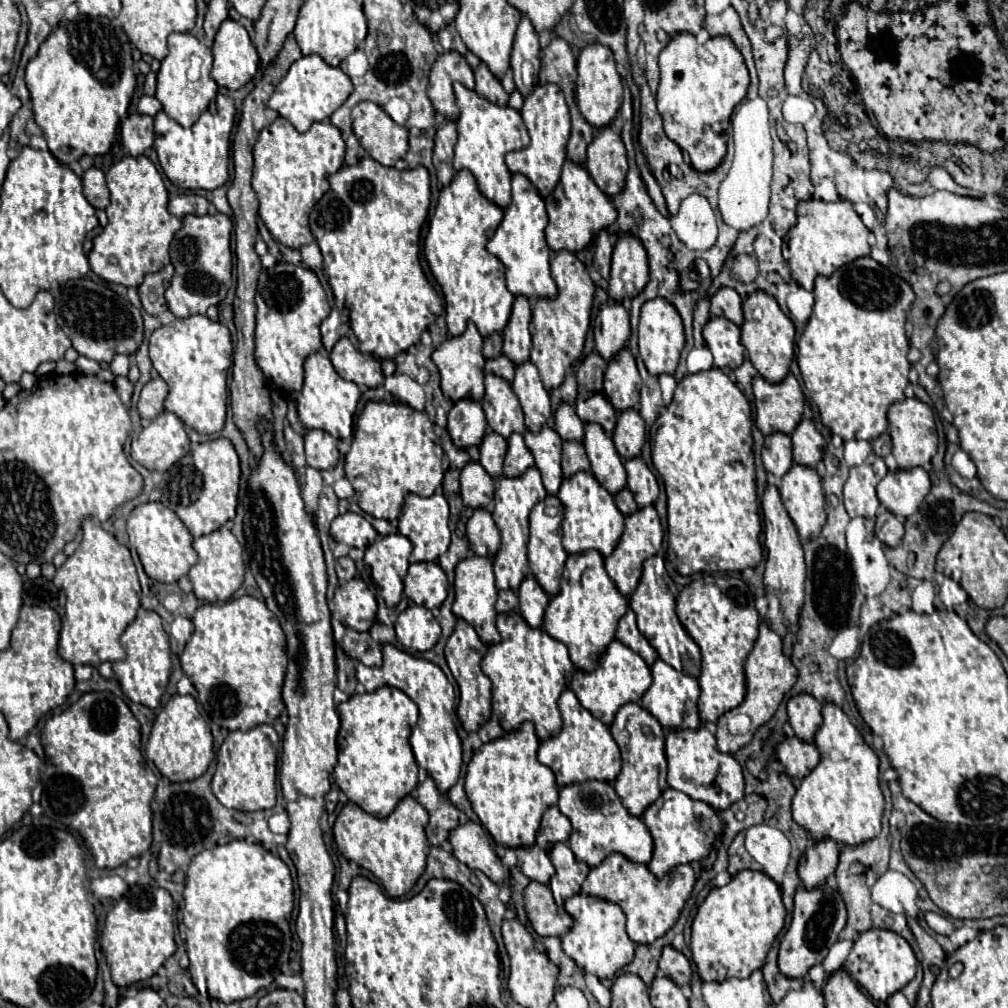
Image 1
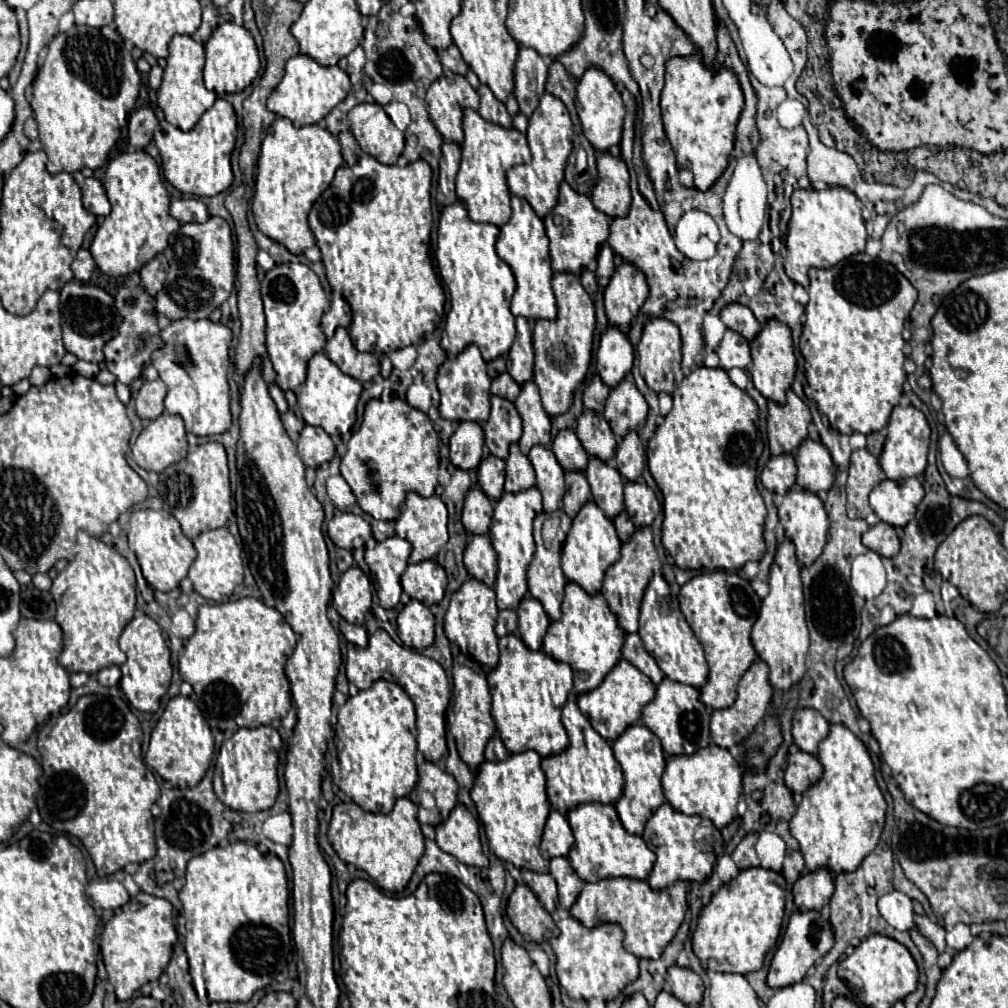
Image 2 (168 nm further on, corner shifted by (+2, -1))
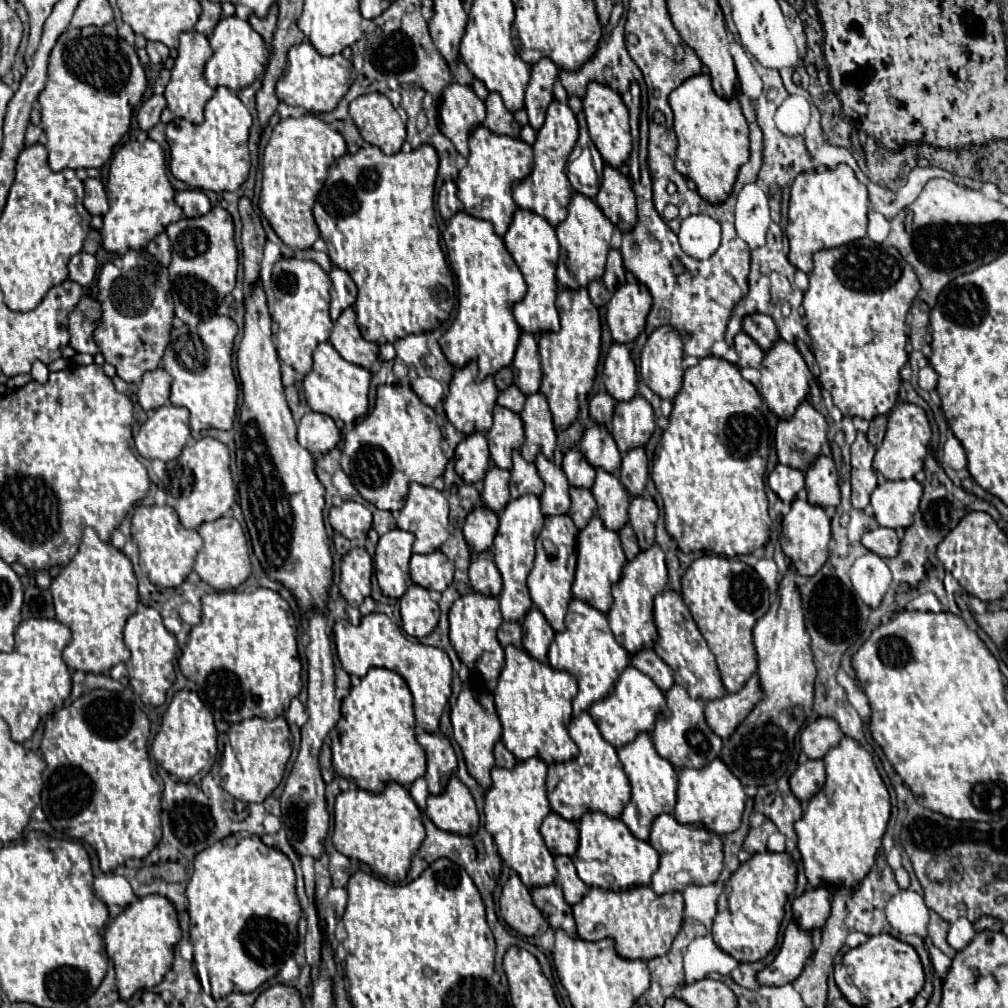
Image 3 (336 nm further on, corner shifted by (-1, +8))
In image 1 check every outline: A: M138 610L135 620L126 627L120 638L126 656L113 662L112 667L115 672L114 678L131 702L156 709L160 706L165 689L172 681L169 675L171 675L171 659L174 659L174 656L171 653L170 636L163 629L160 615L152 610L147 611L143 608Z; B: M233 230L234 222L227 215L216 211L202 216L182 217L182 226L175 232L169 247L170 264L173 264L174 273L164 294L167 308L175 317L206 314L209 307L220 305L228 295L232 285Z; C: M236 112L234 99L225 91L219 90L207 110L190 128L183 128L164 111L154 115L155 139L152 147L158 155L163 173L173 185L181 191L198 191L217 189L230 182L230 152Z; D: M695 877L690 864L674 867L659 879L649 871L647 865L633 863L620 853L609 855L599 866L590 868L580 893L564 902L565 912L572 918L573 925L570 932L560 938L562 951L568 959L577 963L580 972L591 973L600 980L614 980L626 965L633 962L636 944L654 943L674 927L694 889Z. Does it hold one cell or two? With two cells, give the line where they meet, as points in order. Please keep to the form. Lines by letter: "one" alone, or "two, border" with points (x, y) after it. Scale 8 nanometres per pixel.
A: one
B: one
C: one
D: two, border (580, 893), (614, 902), (624, 914), (626, 934), (635, 944)

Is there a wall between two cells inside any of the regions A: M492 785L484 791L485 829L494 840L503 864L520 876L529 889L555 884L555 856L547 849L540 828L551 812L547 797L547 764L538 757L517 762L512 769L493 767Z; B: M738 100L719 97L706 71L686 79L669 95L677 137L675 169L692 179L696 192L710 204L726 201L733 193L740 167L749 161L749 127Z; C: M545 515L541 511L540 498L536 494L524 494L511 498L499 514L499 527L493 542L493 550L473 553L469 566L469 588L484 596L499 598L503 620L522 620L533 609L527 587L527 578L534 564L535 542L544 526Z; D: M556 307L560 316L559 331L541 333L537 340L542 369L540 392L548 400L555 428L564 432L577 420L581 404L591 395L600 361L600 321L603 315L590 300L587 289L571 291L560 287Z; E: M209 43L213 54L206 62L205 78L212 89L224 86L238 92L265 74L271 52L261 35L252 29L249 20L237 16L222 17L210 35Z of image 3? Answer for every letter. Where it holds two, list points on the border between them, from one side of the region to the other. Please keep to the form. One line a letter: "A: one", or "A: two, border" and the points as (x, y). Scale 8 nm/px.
A: one
B: one
C: two, border (491, 551), (493, 562), (502, 582), (499, 597)
D: one
E: one

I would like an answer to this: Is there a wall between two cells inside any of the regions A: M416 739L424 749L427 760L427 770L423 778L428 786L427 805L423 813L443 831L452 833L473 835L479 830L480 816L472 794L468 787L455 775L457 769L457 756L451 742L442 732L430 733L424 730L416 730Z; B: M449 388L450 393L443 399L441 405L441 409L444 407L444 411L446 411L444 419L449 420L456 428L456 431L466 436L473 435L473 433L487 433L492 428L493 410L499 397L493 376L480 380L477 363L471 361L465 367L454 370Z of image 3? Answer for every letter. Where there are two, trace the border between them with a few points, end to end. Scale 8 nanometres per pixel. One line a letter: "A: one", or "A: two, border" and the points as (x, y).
A: two, border (454, 774), (447, 779), (443, 789), (438, 794), (429, 794)
B: one

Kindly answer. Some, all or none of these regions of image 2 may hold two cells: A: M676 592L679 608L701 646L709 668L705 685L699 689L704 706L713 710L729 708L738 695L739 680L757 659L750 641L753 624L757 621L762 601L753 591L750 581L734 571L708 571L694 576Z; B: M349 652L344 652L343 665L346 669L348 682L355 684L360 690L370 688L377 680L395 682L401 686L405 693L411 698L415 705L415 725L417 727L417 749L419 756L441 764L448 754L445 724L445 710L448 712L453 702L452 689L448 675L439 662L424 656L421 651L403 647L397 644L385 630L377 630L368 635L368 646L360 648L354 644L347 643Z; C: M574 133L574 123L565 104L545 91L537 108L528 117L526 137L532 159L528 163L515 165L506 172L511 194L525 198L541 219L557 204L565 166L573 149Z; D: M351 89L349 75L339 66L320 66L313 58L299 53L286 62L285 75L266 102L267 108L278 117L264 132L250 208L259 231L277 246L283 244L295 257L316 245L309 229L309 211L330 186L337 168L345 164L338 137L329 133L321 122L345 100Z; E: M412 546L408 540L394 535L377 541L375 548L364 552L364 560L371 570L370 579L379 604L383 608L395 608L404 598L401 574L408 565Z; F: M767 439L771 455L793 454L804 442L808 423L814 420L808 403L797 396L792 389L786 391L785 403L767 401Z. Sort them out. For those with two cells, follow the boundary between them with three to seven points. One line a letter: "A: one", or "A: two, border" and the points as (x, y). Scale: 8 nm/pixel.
A: one
B: one
C: one
D: two, border (278, 117), (286, 117), (297, 127), (320, 123)
E: one
F: one

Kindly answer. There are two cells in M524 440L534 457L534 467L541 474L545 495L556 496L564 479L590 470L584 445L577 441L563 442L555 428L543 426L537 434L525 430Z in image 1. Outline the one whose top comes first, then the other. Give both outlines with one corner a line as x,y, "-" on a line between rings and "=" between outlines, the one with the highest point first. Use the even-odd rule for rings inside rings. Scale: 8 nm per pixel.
543,426
537,434
525,430
524,440
534,457
534,467
537,467
541,474
545,495
556,496
564,480
561,437
555,428
=
577,441
562,443
562,472
564,479
574,476
575,473
588,472
590,464
584,445

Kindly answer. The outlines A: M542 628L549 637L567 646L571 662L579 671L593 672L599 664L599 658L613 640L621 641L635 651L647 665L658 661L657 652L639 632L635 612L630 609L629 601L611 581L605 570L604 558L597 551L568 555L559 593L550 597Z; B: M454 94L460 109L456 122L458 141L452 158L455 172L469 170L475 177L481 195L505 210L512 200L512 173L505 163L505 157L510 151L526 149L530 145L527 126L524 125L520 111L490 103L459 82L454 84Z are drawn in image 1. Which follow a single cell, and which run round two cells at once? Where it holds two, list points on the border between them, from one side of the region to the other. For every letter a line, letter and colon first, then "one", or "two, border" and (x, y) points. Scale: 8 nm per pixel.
A: two, border (629, 608), (618, 621), (615, 632), (616, 639)
B: one

